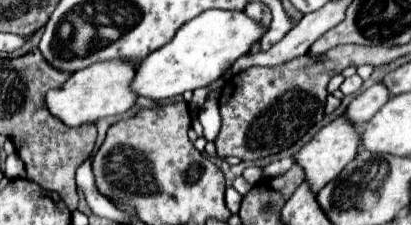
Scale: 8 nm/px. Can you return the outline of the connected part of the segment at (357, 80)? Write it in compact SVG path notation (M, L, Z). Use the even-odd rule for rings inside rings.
M354 74L354 76L350 76L350 78L346 78L346 80L342 82L340 90L342 90L344 96L348 96L348 94L354 94L360 86L362 86L362 78L360 78L358 74Z

